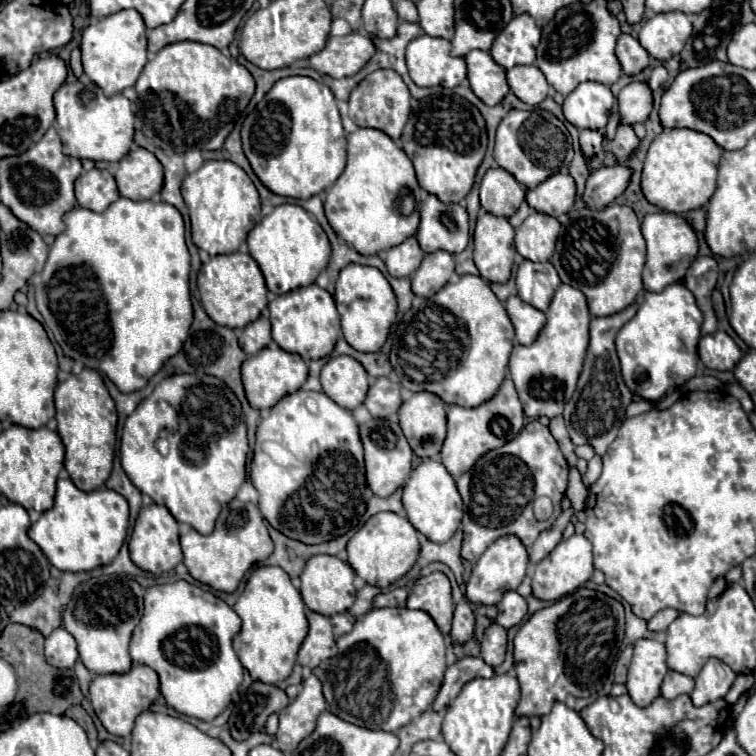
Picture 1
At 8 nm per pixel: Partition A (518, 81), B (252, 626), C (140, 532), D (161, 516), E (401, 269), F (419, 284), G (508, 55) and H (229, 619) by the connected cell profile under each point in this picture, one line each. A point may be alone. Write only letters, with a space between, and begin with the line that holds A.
A
B
C D
E
F
G
H

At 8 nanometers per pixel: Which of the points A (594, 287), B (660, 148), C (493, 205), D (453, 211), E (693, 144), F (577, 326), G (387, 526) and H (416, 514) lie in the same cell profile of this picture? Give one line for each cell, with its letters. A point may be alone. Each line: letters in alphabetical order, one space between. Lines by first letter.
A
B E
C
D
F
G
H

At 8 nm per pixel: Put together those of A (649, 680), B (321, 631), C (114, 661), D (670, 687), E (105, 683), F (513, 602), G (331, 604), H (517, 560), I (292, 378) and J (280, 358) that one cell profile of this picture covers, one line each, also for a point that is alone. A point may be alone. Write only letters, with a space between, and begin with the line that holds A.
A
B
C
D
E
F
G
H
I J

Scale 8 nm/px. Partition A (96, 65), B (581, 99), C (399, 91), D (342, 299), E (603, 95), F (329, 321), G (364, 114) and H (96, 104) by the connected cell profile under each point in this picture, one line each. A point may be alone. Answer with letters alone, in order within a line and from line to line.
A
B E
C G
D
F
H

